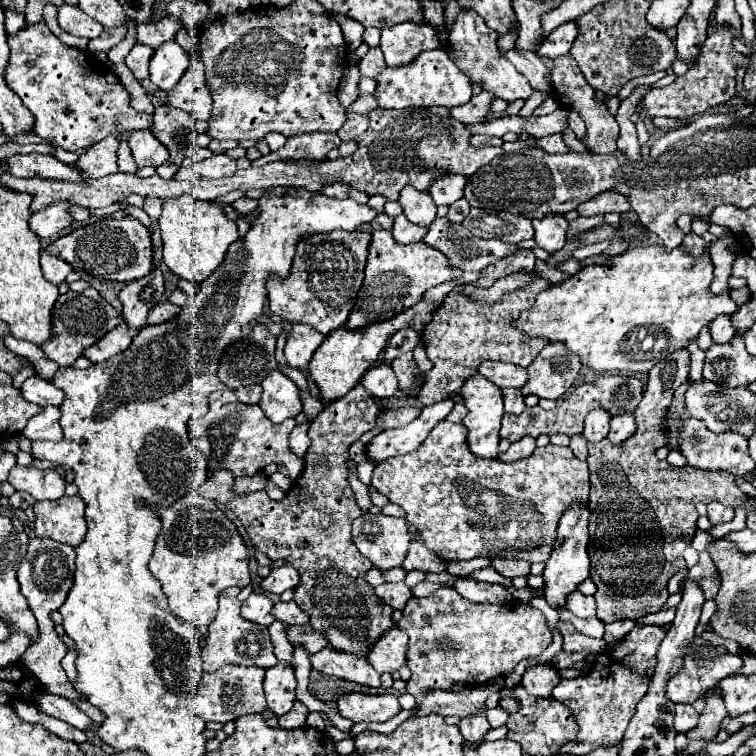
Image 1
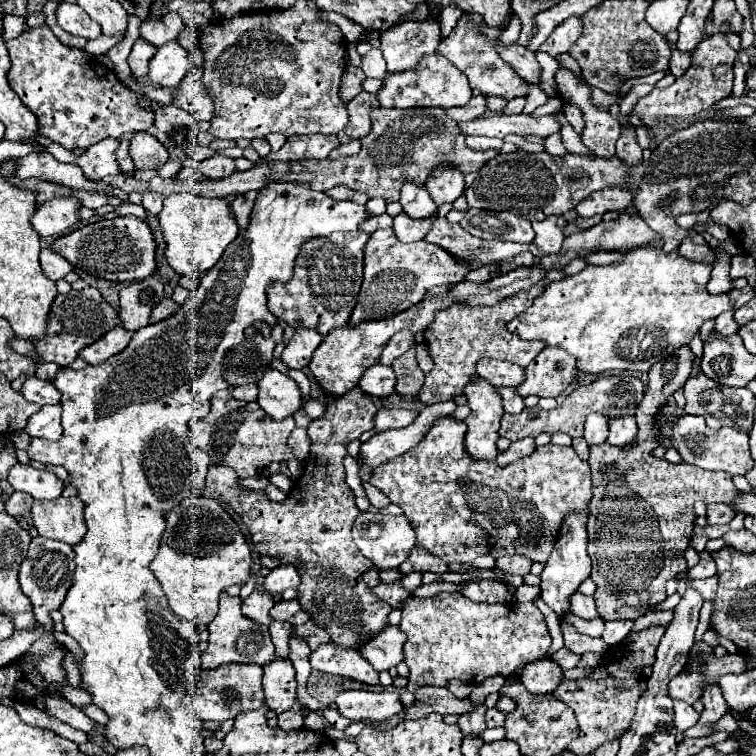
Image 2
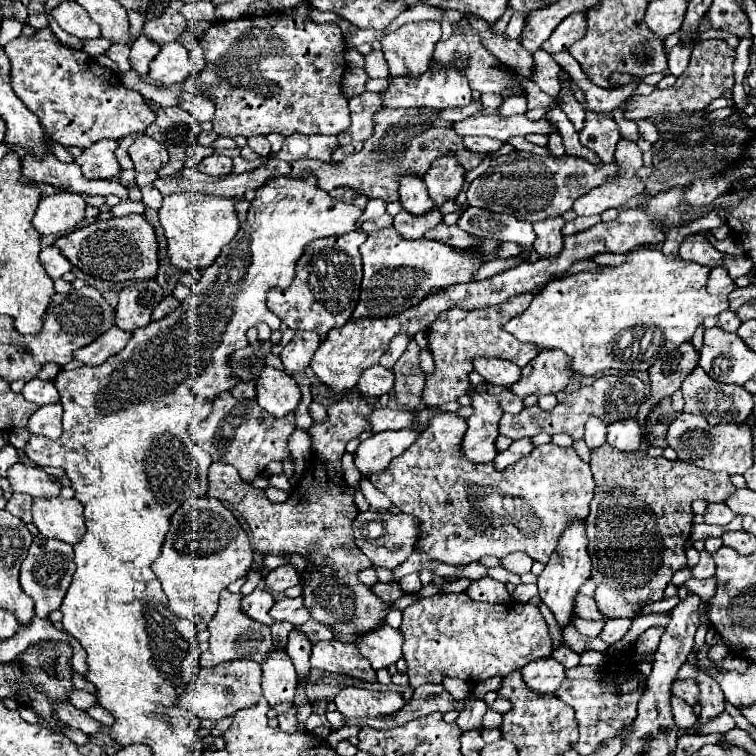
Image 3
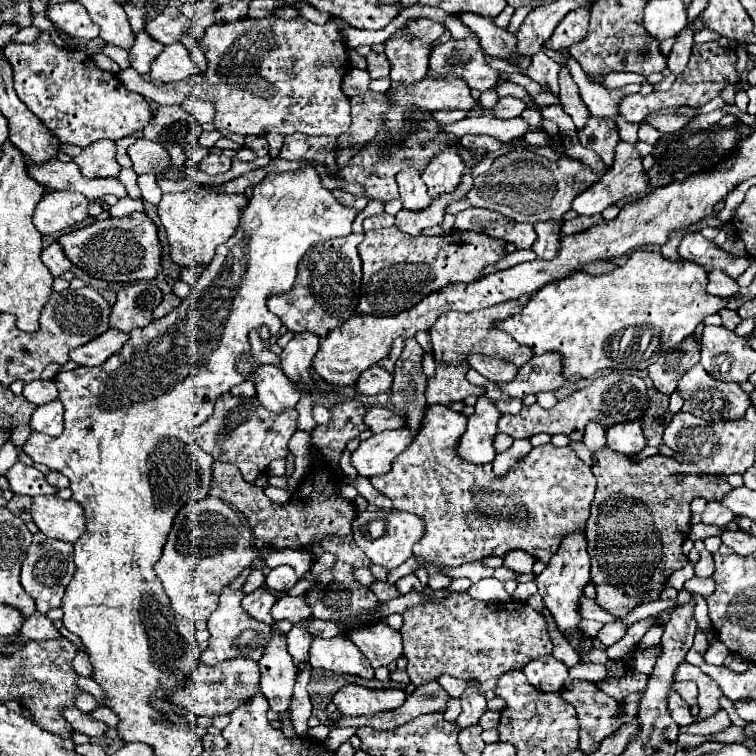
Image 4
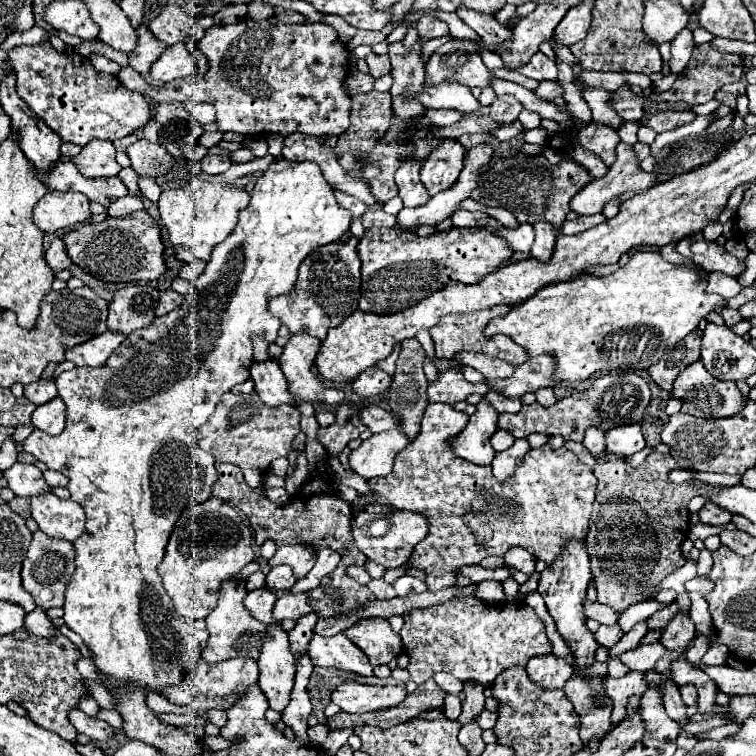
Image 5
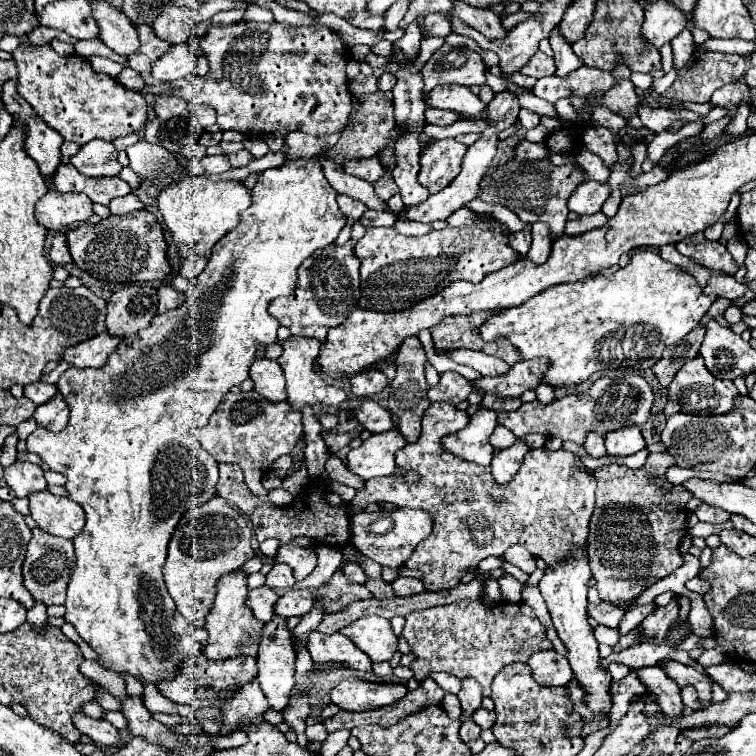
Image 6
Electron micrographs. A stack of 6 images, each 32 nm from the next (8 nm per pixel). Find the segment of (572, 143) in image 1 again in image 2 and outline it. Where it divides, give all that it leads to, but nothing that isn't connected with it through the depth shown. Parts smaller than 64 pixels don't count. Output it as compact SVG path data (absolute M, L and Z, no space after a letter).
M560 110L558 112L554 112L554 116L556 116L556 120L560 122L560 134L562 134L562 140L564 140L564 146L566 146L566 150L570 152L570 154L582 154L582 156L594 156L582 142L580 142L580 136L574 132L574 128L572 128L572 124L566 120L566 116L564 114L560 114Z

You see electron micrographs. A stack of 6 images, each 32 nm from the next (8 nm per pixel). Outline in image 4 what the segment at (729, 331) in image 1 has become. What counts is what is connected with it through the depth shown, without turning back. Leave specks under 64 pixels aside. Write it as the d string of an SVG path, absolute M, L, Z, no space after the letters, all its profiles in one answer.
M730 308L720 310L720 316L722 316L722 326L728 328L728 330L734 330L742 322L742 318L738 316L738 312L736 310L730 310Z

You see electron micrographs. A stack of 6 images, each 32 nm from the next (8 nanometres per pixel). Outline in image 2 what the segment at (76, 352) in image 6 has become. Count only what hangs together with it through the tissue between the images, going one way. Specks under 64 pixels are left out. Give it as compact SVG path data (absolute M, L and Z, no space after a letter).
M114 326L114 328L108 330L102 338L98 338L94 344L90 344L88 348L82 348L80 354L78 354L78 358L82 358L84 362L88 362L90 366L102 364L102 362L106 362L110 356L122 352L122 350L128 346L132 334L134 334L134 332L128 332L128 330L124 330L124 328Z

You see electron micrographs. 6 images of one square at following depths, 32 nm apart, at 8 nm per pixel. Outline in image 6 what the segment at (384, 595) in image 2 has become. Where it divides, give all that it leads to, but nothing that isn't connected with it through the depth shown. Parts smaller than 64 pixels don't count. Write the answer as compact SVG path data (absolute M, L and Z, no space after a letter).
M368 580L364 586L366 586L376 598L392 598L392 596L394 596L390 584L384 582L384 580Z

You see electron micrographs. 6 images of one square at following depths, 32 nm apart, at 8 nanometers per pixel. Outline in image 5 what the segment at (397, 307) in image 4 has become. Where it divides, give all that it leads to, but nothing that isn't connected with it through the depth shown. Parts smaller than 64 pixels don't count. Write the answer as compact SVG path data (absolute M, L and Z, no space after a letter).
M488 226L448 228L430 236L410 236L398 228L370 228L358 244L362 260L362 296L358 308L374 314L406 310L450 282L474 284L512 258L504 238Z

